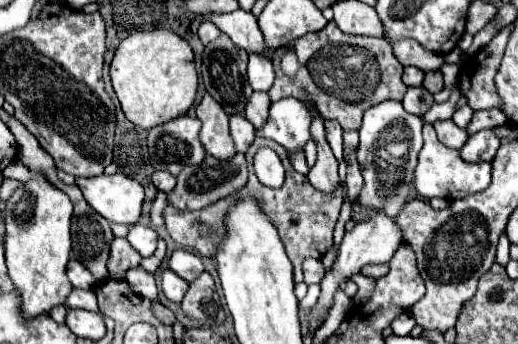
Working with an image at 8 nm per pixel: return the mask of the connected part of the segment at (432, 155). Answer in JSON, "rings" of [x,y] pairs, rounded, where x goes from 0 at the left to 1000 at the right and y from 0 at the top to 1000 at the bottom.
{"rings":[[[819,360],[817,378],[817,427],[809,442],[809,477],[797,506],[797,541],[805,564],[817,576],[859,576],[861,581],[890,578],[902,564],[917,564],[925,552],[936,552],[948,535],[948,471],[898,471],[886,453],[886,436],[871,436],[855,424],[840,390],[840,372],[834,360]]]}

